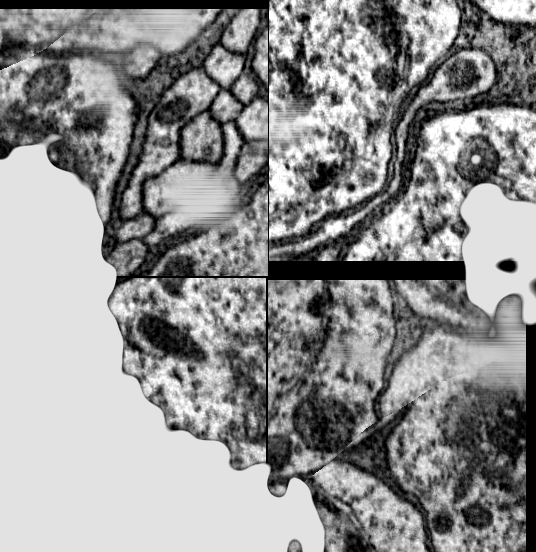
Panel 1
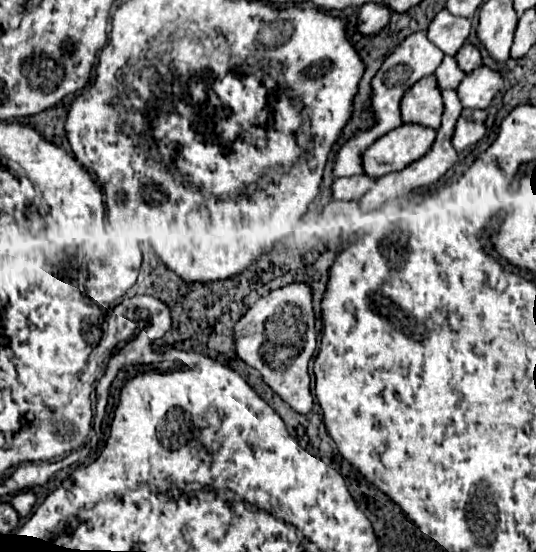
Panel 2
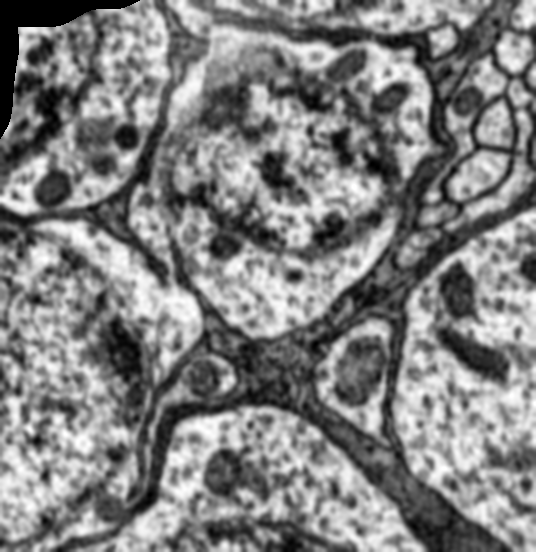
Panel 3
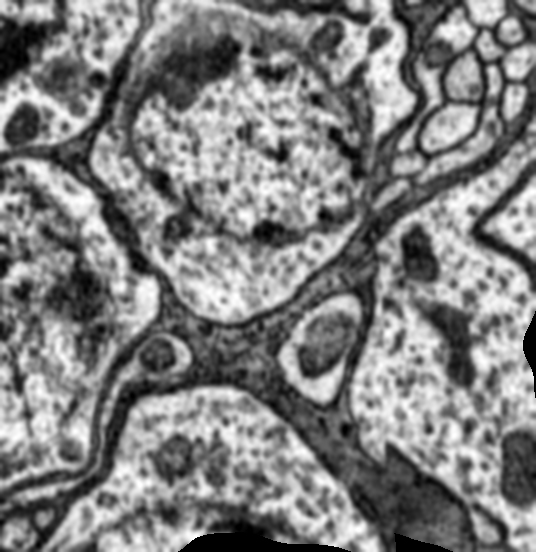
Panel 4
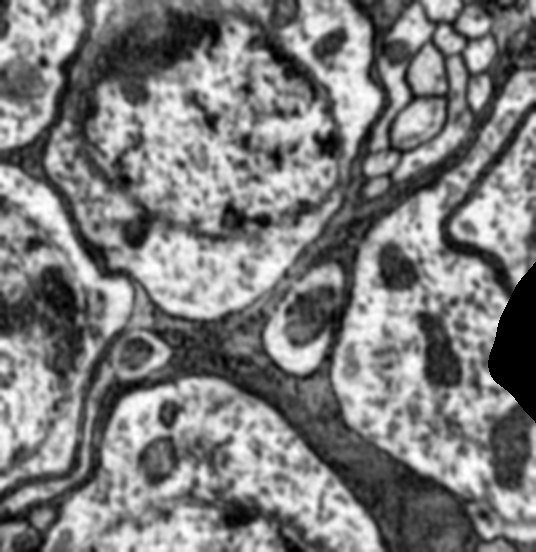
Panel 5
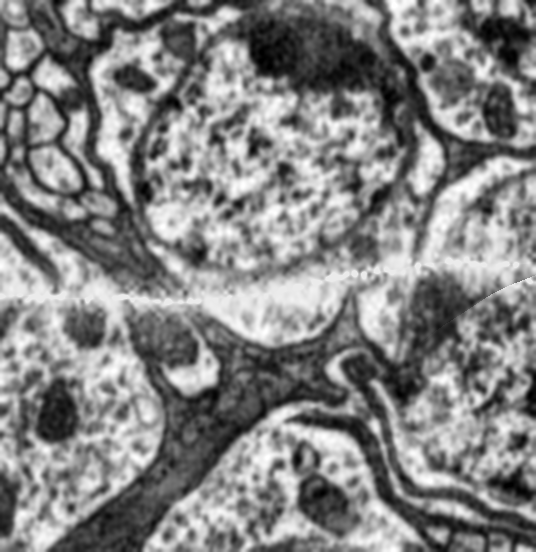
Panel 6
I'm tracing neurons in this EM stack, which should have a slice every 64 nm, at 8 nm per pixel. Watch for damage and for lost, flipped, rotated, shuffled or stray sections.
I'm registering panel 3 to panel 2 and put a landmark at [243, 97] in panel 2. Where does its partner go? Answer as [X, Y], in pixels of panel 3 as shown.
[310, 139]

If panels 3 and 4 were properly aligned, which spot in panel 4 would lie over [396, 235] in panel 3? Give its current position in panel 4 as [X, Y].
[358, 217]

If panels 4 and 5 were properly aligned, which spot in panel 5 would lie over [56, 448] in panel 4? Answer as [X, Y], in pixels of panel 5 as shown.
[43, 452]

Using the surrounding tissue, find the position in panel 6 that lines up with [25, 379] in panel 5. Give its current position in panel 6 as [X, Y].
[440, 397]

